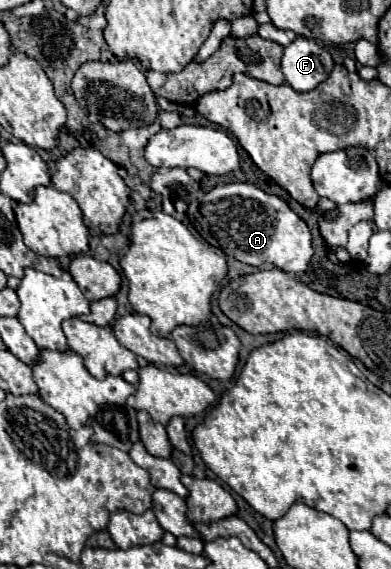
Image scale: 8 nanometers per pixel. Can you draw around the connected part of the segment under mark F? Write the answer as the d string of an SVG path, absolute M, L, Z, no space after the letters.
M298 36L294 42L284 46L280 68L286 82L296 92L308 92L328 78L334 62L330 54L314 40Z

